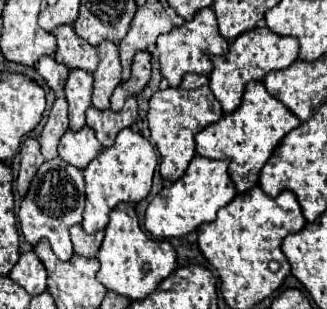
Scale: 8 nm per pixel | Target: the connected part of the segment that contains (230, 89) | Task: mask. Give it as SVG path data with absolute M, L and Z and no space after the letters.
M268 27L250 29L232 41L226 57L222 59L214 57L212 61L214 69L210 73L210 89L222 103L224 113L232 113L242 101L242 93L248 81L262 81L266 73L274 69L284 69L292 65L296 59L298 59L298 41L294 37L280 37L272 33Z

